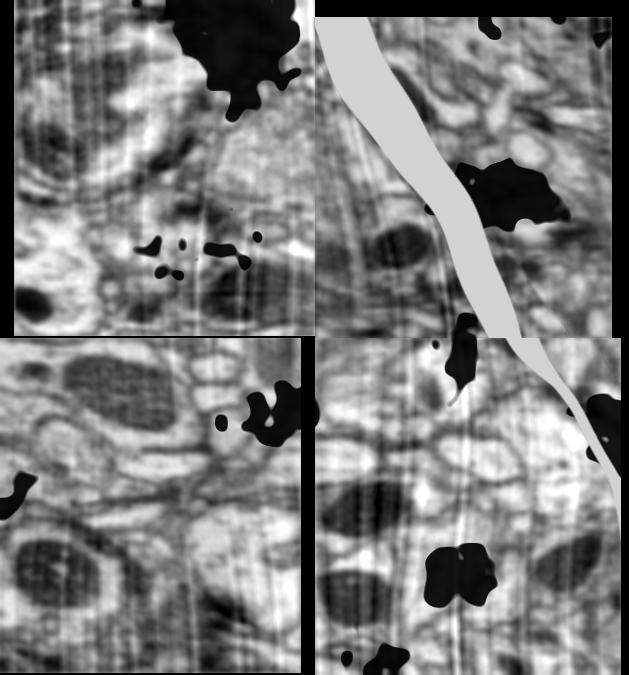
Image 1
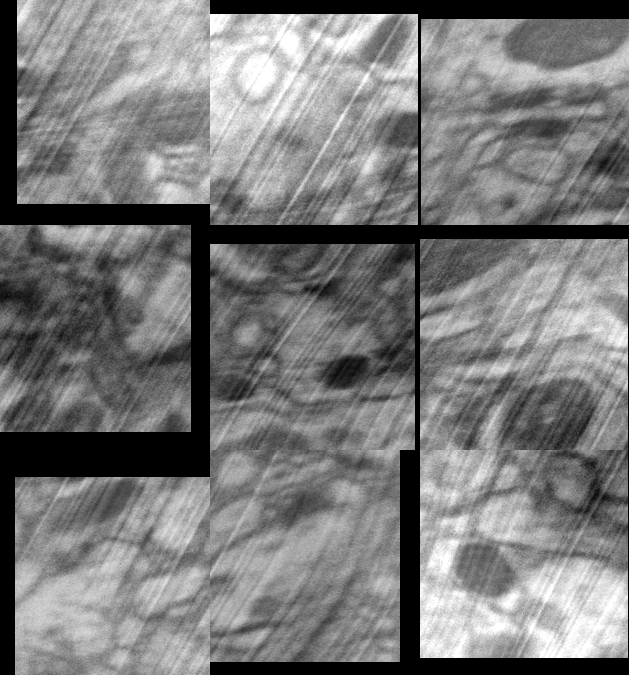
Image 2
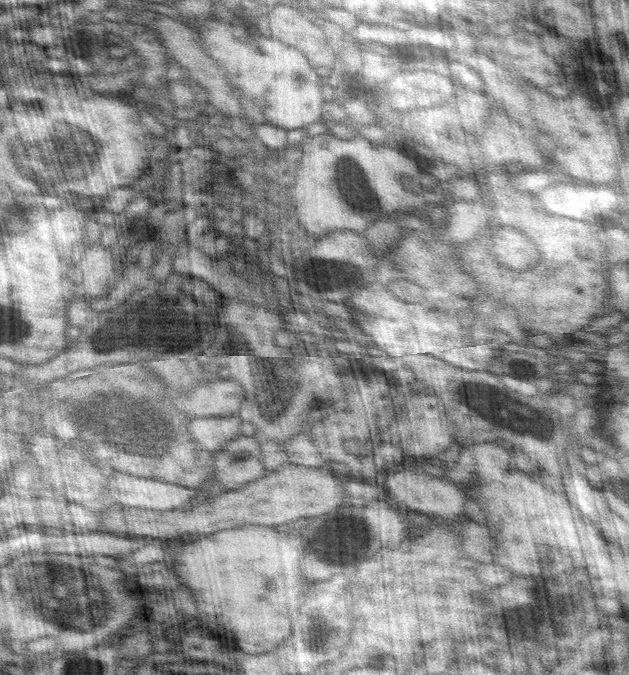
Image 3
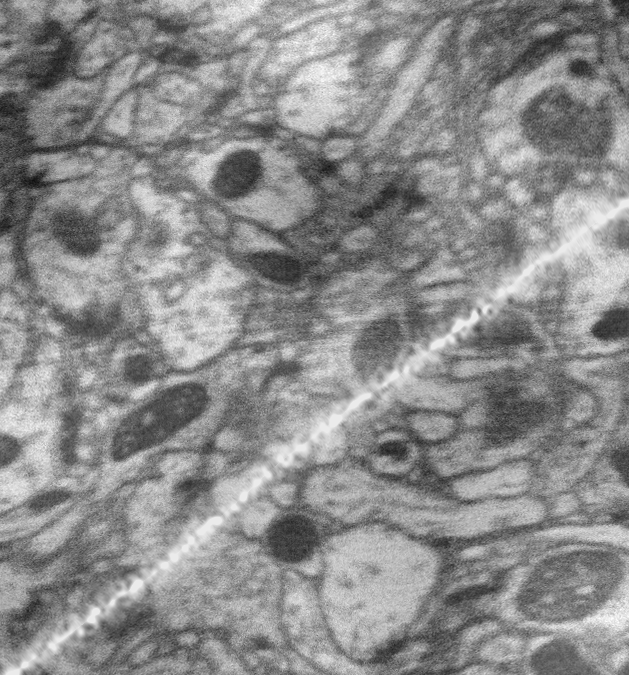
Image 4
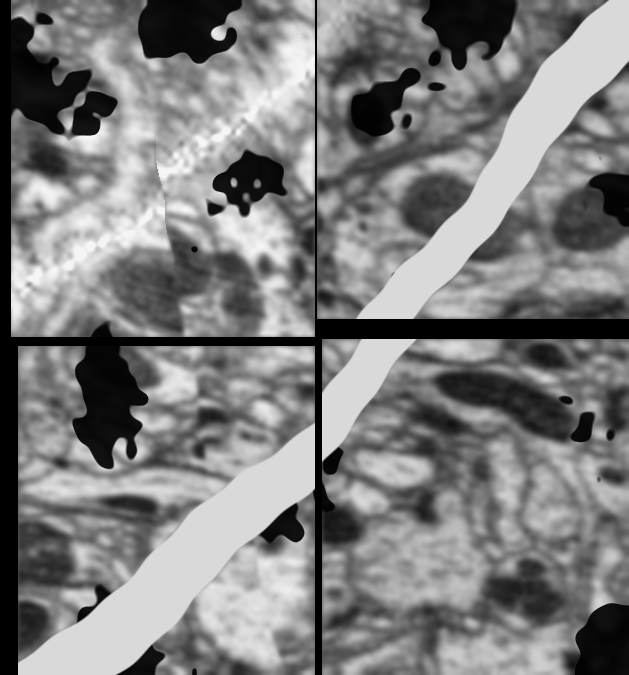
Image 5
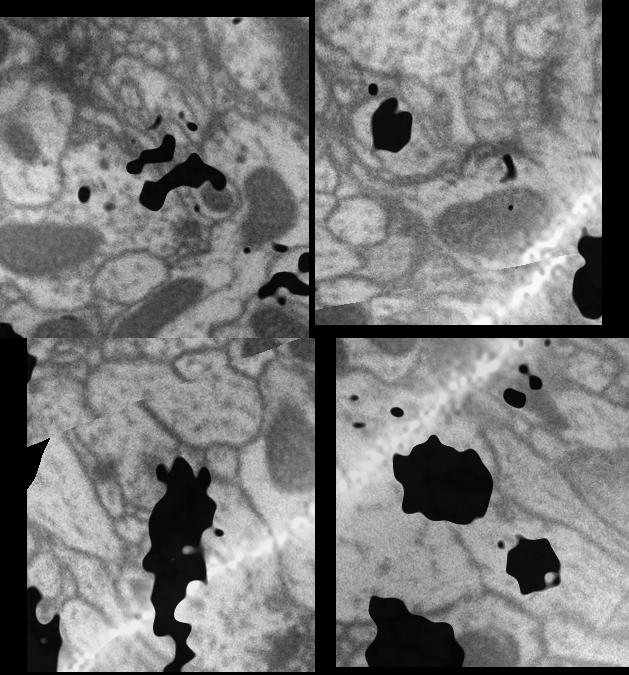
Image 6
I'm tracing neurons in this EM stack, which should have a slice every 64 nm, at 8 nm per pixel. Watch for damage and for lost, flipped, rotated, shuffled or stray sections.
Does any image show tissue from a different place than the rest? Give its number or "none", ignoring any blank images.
6

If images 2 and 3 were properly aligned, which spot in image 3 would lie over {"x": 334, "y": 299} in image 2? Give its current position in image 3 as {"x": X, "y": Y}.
{"x": 12, "y": 221}

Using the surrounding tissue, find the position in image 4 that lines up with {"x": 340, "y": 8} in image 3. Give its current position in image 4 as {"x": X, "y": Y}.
{"x": 251, "y": 18}

